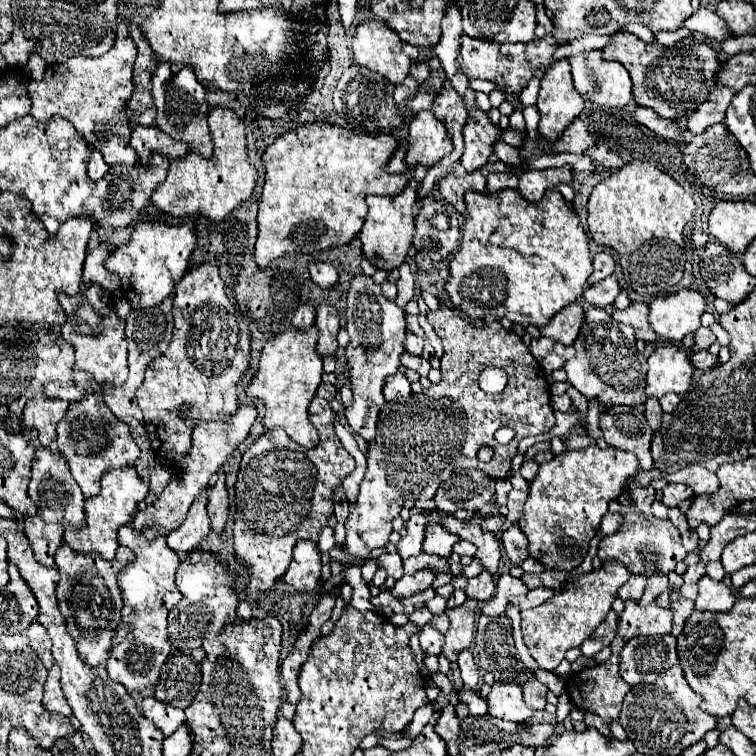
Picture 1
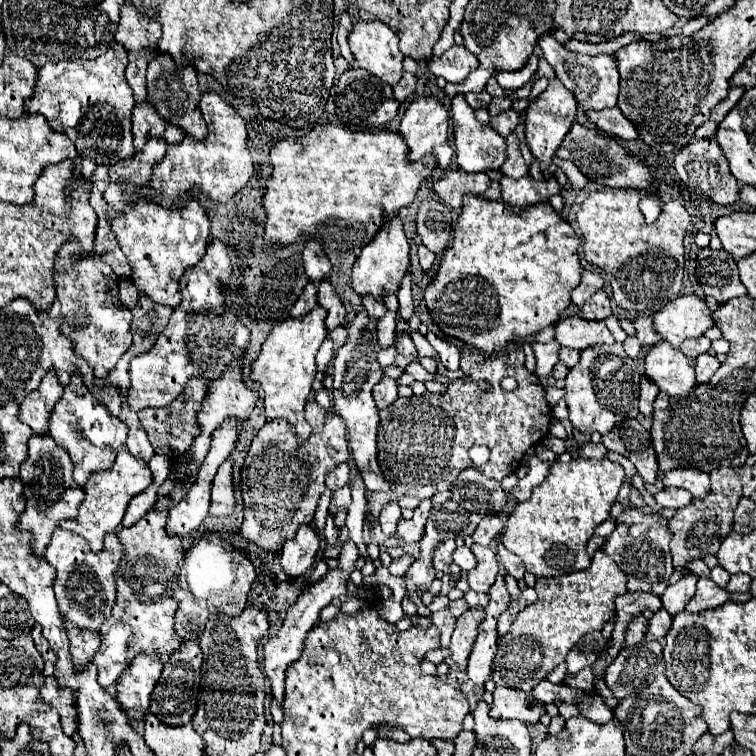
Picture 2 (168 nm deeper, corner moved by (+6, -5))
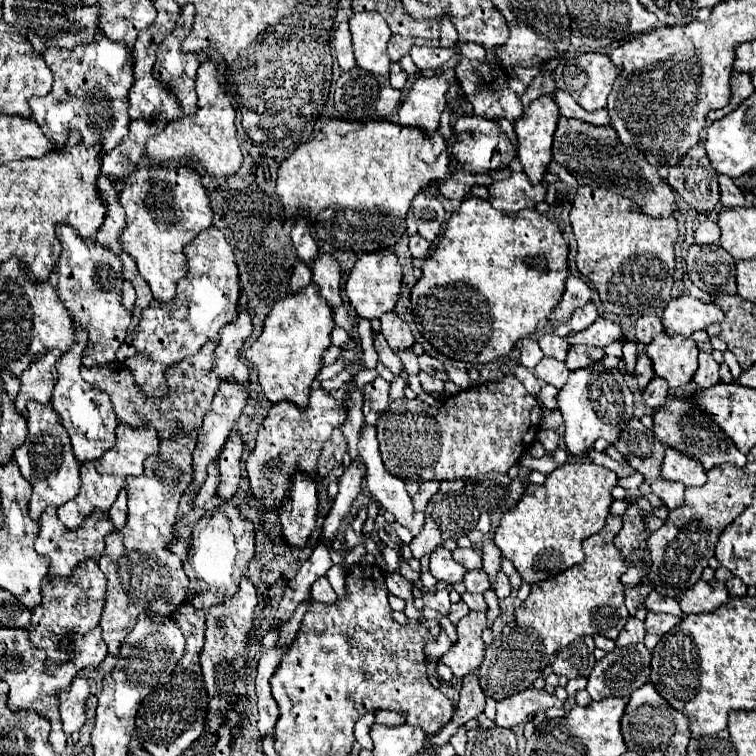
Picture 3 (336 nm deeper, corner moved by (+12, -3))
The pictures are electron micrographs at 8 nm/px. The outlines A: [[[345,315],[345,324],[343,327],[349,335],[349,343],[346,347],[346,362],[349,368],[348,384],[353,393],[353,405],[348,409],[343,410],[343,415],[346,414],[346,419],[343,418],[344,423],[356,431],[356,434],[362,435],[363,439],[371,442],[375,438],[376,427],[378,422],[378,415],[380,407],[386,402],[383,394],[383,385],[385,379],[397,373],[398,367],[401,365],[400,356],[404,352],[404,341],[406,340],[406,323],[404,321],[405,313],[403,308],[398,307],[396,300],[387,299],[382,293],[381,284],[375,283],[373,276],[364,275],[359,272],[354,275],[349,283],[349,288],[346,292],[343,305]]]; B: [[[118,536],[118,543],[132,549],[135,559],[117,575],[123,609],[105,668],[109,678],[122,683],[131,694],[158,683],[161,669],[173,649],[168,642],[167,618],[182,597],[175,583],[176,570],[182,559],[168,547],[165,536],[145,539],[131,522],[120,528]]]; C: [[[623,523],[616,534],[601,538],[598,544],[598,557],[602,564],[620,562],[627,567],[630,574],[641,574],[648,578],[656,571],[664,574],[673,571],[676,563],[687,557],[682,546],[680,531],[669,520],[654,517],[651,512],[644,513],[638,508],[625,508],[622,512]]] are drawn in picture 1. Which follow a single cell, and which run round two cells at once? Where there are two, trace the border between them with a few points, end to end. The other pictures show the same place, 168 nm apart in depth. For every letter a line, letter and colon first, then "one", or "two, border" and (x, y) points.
A: one
B: one
C: one

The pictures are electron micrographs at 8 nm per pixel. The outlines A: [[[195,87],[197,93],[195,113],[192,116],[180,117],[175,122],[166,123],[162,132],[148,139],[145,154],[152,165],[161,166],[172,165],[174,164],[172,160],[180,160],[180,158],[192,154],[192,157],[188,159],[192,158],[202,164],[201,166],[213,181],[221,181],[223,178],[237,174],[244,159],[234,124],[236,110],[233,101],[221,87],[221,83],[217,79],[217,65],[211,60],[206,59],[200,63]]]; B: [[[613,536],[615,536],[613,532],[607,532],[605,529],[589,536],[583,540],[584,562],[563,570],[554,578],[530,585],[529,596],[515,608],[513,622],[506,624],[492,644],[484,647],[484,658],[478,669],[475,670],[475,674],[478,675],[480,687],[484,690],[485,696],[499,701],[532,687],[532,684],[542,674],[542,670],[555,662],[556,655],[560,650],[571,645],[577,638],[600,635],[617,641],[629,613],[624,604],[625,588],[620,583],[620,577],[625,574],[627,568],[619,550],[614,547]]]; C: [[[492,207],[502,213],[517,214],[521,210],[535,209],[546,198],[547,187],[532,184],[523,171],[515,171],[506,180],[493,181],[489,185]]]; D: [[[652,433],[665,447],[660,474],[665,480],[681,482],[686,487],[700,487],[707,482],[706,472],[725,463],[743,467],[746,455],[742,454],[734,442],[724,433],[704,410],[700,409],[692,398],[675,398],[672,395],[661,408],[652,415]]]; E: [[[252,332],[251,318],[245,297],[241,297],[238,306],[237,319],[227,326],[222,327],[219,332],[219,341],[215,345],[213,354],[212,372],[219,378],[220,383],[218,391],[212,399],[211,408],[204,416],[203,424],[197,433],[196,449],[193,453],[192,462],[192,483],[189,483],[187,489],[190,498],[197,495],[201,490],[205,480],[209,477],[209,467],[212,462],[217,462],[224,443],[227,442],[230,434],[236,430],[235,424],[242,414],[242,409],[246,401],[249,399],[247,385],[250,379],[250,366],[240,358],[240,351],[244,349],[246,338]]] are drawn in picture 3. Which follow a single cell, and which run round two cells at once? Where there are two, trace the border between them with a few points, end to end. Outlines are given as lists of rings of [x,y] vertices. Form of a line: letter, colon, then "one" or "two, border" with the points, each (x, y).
A: one
B: one
C: one
D: two, border (665, 449), (672, 448), (694, 458), (706, 471)
E: two, border (220, 383), (231, 377), (238, 384), (246, 386)

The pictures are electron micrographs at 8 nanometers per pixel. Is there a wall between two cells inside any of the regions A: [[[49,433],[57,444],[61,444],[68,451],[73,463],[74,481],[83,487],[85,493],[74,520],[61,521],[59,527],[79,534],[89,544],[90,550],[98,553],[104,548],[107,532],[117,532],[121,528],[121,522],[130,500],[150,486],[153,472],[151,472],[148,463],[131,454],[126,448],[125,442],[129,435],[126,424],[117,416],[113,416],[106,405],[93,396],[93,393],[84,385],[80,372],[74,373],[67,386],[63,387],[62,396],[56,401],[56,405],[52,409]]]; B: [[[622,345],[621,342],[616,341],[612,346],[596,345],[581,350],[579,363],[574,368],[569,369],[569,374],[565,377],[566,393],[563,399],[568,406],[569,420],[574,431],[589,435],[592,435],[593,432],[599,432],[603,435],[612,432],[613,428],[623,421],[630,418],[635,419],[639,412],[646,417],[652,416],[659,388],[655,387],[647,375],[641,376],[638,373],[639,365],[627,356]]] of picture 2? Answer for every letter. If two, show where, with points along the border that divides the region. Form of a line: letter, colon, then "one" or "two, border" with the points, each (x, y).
A: two, border (124, 445), (116, 451), (112, 465), (106, 469), (94, 471), (83, 486)
B: two, border (641, 376), (638, 388), (639, 411)

